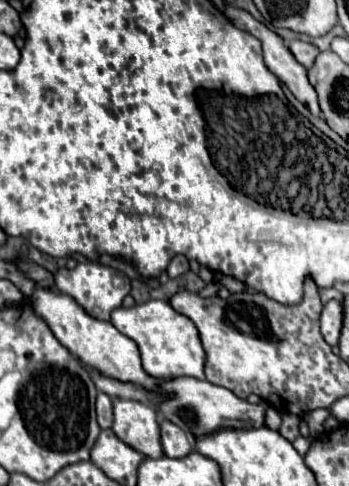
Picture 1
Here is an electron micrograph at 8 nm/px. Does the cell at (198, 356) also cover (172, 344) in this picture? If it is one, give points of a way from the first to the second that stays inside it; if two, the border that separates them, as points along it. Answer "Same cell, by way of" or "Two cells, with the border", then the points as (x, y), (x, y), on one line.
Same cell, by way of (195, 364)

